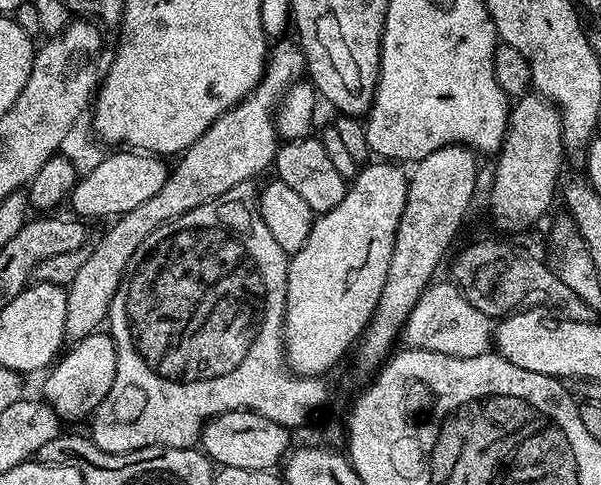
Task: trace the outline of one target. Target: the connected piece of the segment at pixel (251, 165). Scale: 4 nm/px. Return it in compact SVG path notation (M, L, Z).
M281 38L277 44L268 49L265 61L265 72L261 76L261 81L253 87L249 95L243 97L235 107L228 108L216 122L208 128L203 135L185 152L180 153L177 165L172 165L171 171L166 175L161 189L152 198L147 198L140 206L135 206L127 214L116 217L113 224L105 232L105 237L98 242L86 255L83 266L79 266L79 274L67 285L67 322L65 323L65 334L70 341L76 342L87 338L93 332L98 331L106 323L111 298L127 270L130 258L135 254L135 250L159 226L163 226L168 220L179 218L187 210L195 210L204 204L211 204L220 201L220 196L228 194L232 188L237 188L240 184L248 182L252 176L260 174L264 168L272 169L277 158L279 147L279 137L277 135L277 125L273 122L273 114L277 107L277 101L282 94L288 90L295 82L302 79L305 72L305 55L301 53L300 43L289 38Z

